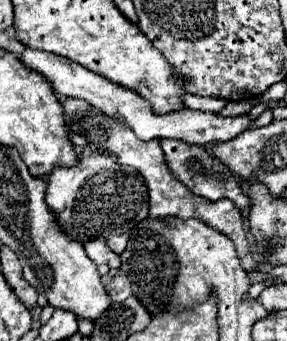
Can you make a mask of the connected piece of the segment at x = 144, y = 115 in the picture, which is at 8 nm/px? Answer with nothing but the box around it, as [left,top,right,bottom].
[18,48,254,144]

